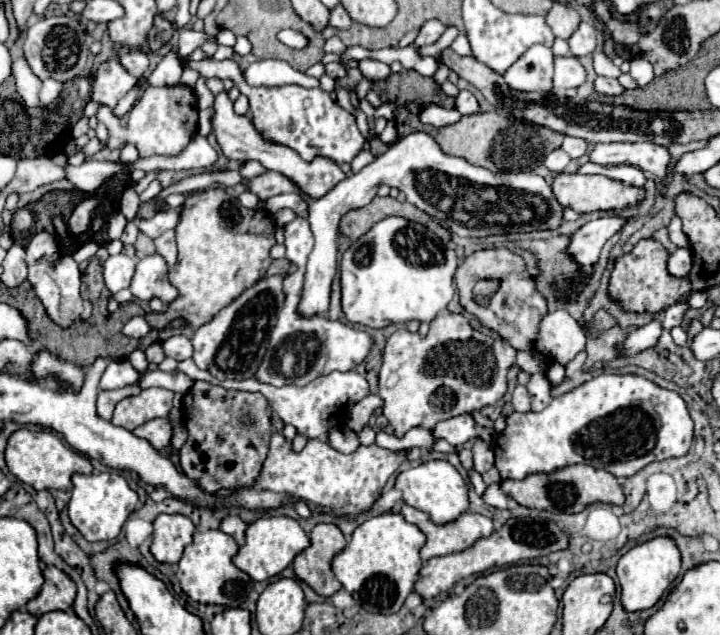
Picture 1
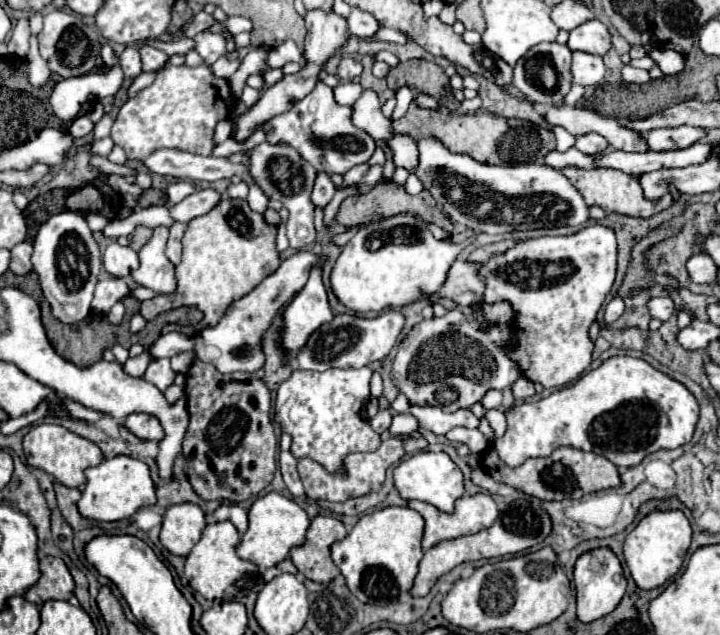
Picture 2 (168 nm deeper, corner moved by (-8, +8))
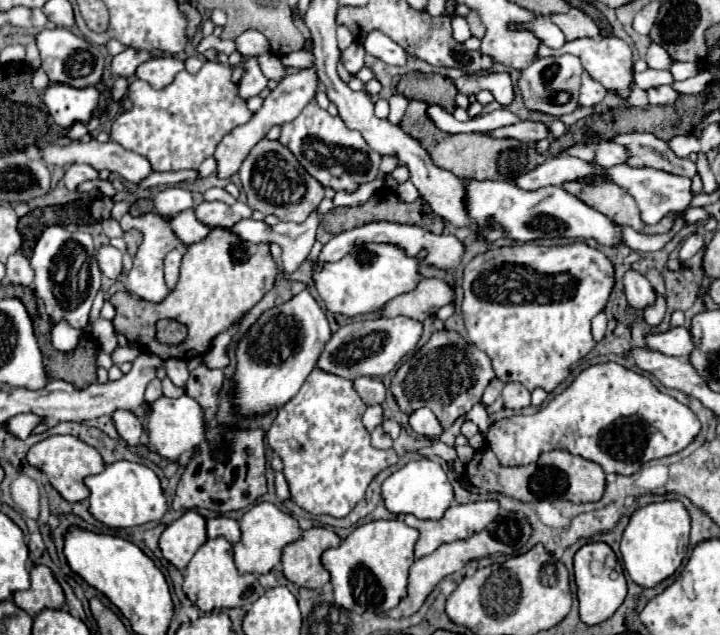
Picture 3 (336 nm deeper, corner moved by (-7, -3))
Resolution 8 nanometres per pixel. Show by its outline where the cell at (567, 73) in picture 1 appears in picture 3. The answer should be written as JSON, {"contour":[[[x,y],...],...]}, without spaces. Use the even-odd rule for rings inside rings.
{"contour":[[[583,74],[581,78],[581,96],[579,96],[579,104],[581,106],[593,106],[597,102],[601,102],[605,98],[605,86],[599,84],[597,80],[593,80],[591,76]]]}

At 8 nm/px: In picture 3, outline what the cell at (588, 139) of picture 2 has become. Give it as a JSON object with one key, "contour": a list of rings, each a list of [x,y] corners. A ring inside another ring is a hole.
{"contour":[[[597,142],[593,150],[595,150],[595,164],[605,168],[611,168],[615,164],[625,164],[627,160],[625,148],[613,142]]]}

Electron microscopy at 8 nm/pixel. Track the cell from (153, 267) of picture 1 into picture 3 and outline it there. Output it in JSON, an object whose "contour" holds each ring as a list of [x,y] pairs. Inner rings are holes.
{"contour":[[[149,212],[149,214],[143,214],[143,216],[131,216],[131,214],[125,214],[121,220],[119,220],[121,228],[123,230],[131,230],[131,228],[137,228],[141,230],[143,234],[143,244],[139,246],[135,258],[133,258],[133,268],[125,274],[123,278],[123,284],[127,288],[129,294],[135,294],[147,302],[161,302],[167,298],[169,294],[169,288],[165,284],[165,278],[163,278],[163,258],[169,250],[177,248],[181,242],[175,238],[175,234],[171,232],[171,228],[167,226],[165,218],[159,216],[157,212]]]}

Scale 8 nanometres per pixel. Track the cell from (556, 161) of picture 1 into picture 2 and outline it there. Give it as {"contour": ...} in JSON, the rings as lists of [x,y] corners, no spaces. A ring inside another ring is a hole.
{"contour":[[[554,127],[552,133],[554,133],[554,137],[556,137],[556,143],[558,143],[556,149],[558,149],[558,151],[566,151],[566,149],[570,149],[570,147],[574,145],[574,137],[572,137],[570,133],[566,133],[566,129]]]}

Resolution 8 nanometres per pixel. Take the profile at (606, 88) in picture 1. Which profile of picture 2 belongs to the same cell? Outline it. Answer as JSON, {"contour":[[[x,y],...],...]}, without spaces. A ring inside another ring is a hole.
{"contour":[[[626,65],[626,67],[622,69],[622,79],[624,79],[626,83],[648,83],[648,81],[650,81],[650,73]]]}

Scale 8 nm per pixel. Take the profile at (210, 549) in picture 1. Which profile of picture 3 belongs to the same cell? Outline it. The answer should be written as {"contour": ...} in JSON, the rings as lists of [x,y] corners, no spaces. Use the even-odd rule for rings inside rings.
{"contour":[[[225,538],[207,540],[195,552],[189,566],[183,570],[183,576],[185,576],[183,592],[203,612],[213,612],[221,608],[249,608],[261,596],[261,592],[265,592],[257,576],[237,572],[233,562],[233,544],[227,542]]]}

